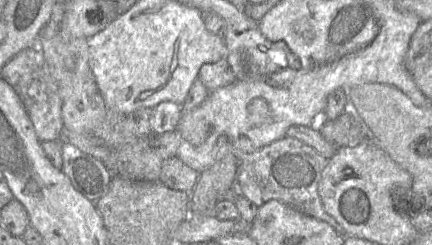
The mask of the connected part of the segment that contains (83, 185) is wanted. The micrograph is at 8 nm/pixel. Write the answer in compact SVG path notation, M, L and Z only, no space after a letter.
M62 142L61 150L61 170L78 192L96 204L107 193L113 175L100 160L70 143Z

